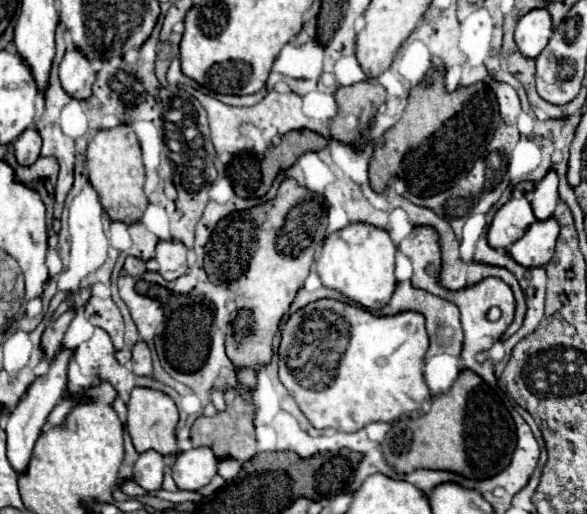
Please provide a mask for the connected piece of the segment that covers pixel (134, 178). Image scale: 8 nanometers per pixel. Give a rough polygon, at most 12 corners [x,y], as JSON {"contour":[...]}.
{"contour":[[129,124],[99,130],[87,174],[111,220],[137,222],[145,164]]}

